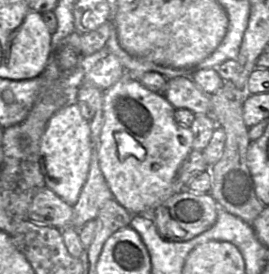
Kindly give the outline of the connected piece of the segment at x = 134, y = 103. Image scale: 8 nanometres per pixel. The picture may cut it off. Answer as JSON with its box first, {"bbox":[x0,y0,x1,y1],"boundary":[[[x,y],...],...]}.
{"bbox":[98,78,193,215],"boundary":[[[123,78],[110,88],[104,91],[103,94],[103,125],[100,136],[98,138],[98,160],[100,170],[105,178],[105,181],[111,190],[114,199],[133,215],[150,215],[158,206],[163,204],[176,192],[176,175],[177,171],[189,155],[192,149],[193,134],[190,127],[185,127],[179,124],[175,119],[175,108],[168,102],[163,94],[155,93],[143,86],[137,79]]]}

